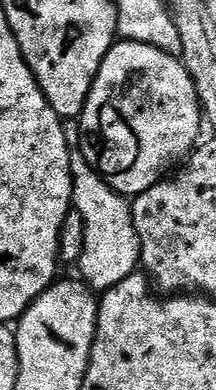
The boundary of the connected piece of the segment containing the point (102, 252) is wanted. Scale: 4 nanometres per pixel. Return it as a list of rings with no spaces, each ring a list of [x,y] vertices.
[[[64,124],[65,143],[71,148],[71,174],[73,175],[73,207],[85,223],[85,251],[77,266],[78,276],[84,285],[102,295],[117,287],[121,279],[129,279],[140,268],[139,236],[133,223],[131,201],[122,193],[111,189],[101,174],[85,159],[79,147],[80,126]]]

